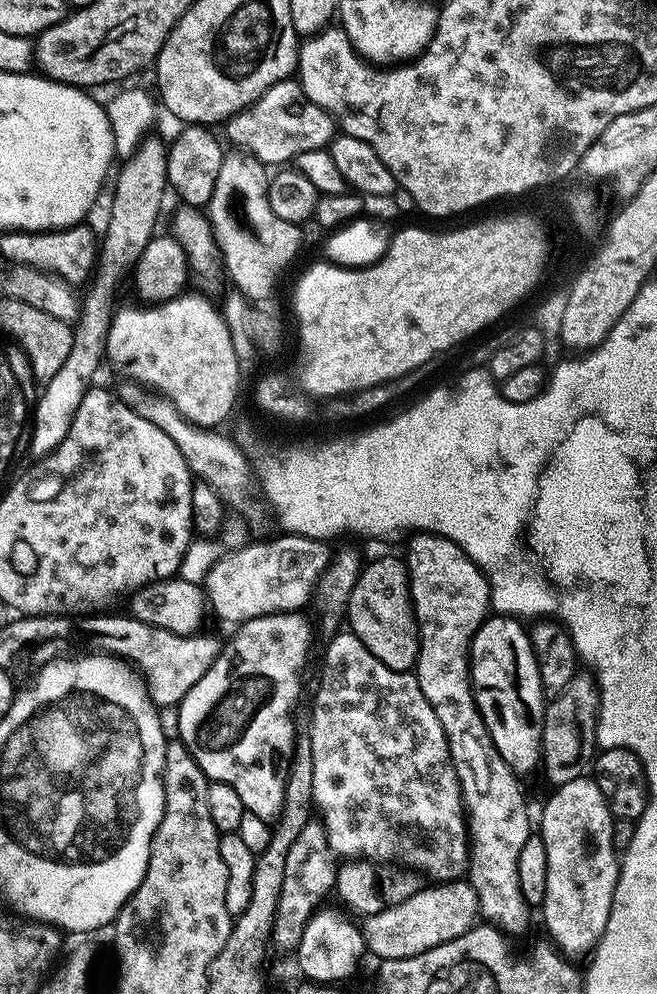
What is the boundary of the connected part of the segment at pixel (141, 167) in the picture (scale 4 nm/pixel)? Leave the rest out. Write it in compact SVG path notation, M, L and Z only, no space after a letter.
M151 140L141 143L134 155L125 163L127 164L117 182L116 192L112 200L112 208L110 210L110 220L106 228L106 238L100 244L100 262L99 268L95 271L90 290L86 296L82 298L82 317L78 327L73 331L73 344L71 346L70 355L66 358L65 365L62 366L58 373L54 374L54 378L45 383L46 388L41 396L36 410L34 412L34 428L32 430L32 438L30 440L30 452L37 458L43 460L53 453L62 439L69 433L70 426L76 417L78 406L81 405L82 398L88 389L88 382L96 372L101 360L105 359L107 351L107 342L109 334L109 326L112 324L114 315L114 298L118 290L118 284L124 276L124 270L128 271L135 267L137 261L140 260L142 250L146 248L149 242L156 234L156 224L160 216L162 202L164 200L164 192L167 193L167 149L165 145L158 142L150 142Z

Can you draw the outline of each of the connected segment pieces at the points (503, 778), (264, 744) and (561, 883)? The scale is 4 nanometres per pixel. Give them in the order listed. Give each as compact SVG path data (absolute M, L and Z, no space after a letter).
M416 532L408 544L408 583L412 590L412 608L416 612L416 625L420 631L420 653L416 659L414 675L426 702L438 714L442 730L448 743L448 757L452 759L454 770L460 779L460 793L464 795L464 806L470 827L470 883L478 894L480 916L487 923L505 934L520 932L528 924L530 905L518 890L518 854L526 846L530 834L528 828L528 808L524 805L524 792L520 789L521 777L498 754L492 745L486 722L476 705L472 693L470 671L470 649L474 634L484 625L490 615L488 579L484 571L464 553L453 540L437 536L434 532Z
M274 612L241 623L236 637L226 647L191 690L179 702L180 739L209 781L234 786L245 809L269 822L280 815L288 764L292 761L292 707L300 696L300 675L308 660L312 628L300 612Z
M587 775L578 777L574 782L559 785L553 792L556 793L545 802L544 809L540 812L538 828L538 835L546 846L546 898L542 905L544 924L552 935L551 943L565 957L587 957L606 930L616 880L620 877L618 854L611 844L614 817L606 806L606 798L602 798L602 790L598 790L596 781Z

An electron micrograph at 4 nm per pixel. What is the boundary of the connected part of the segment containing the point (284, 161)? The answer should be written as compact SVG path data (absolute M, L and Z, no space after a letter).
M292 78L266 89L250 107L231 116L226 128L232 146L258 158L265 166L284 166L295 161L298 154L306 154L306 150L328 148L334 135L332 115L305 100L299 83Z

